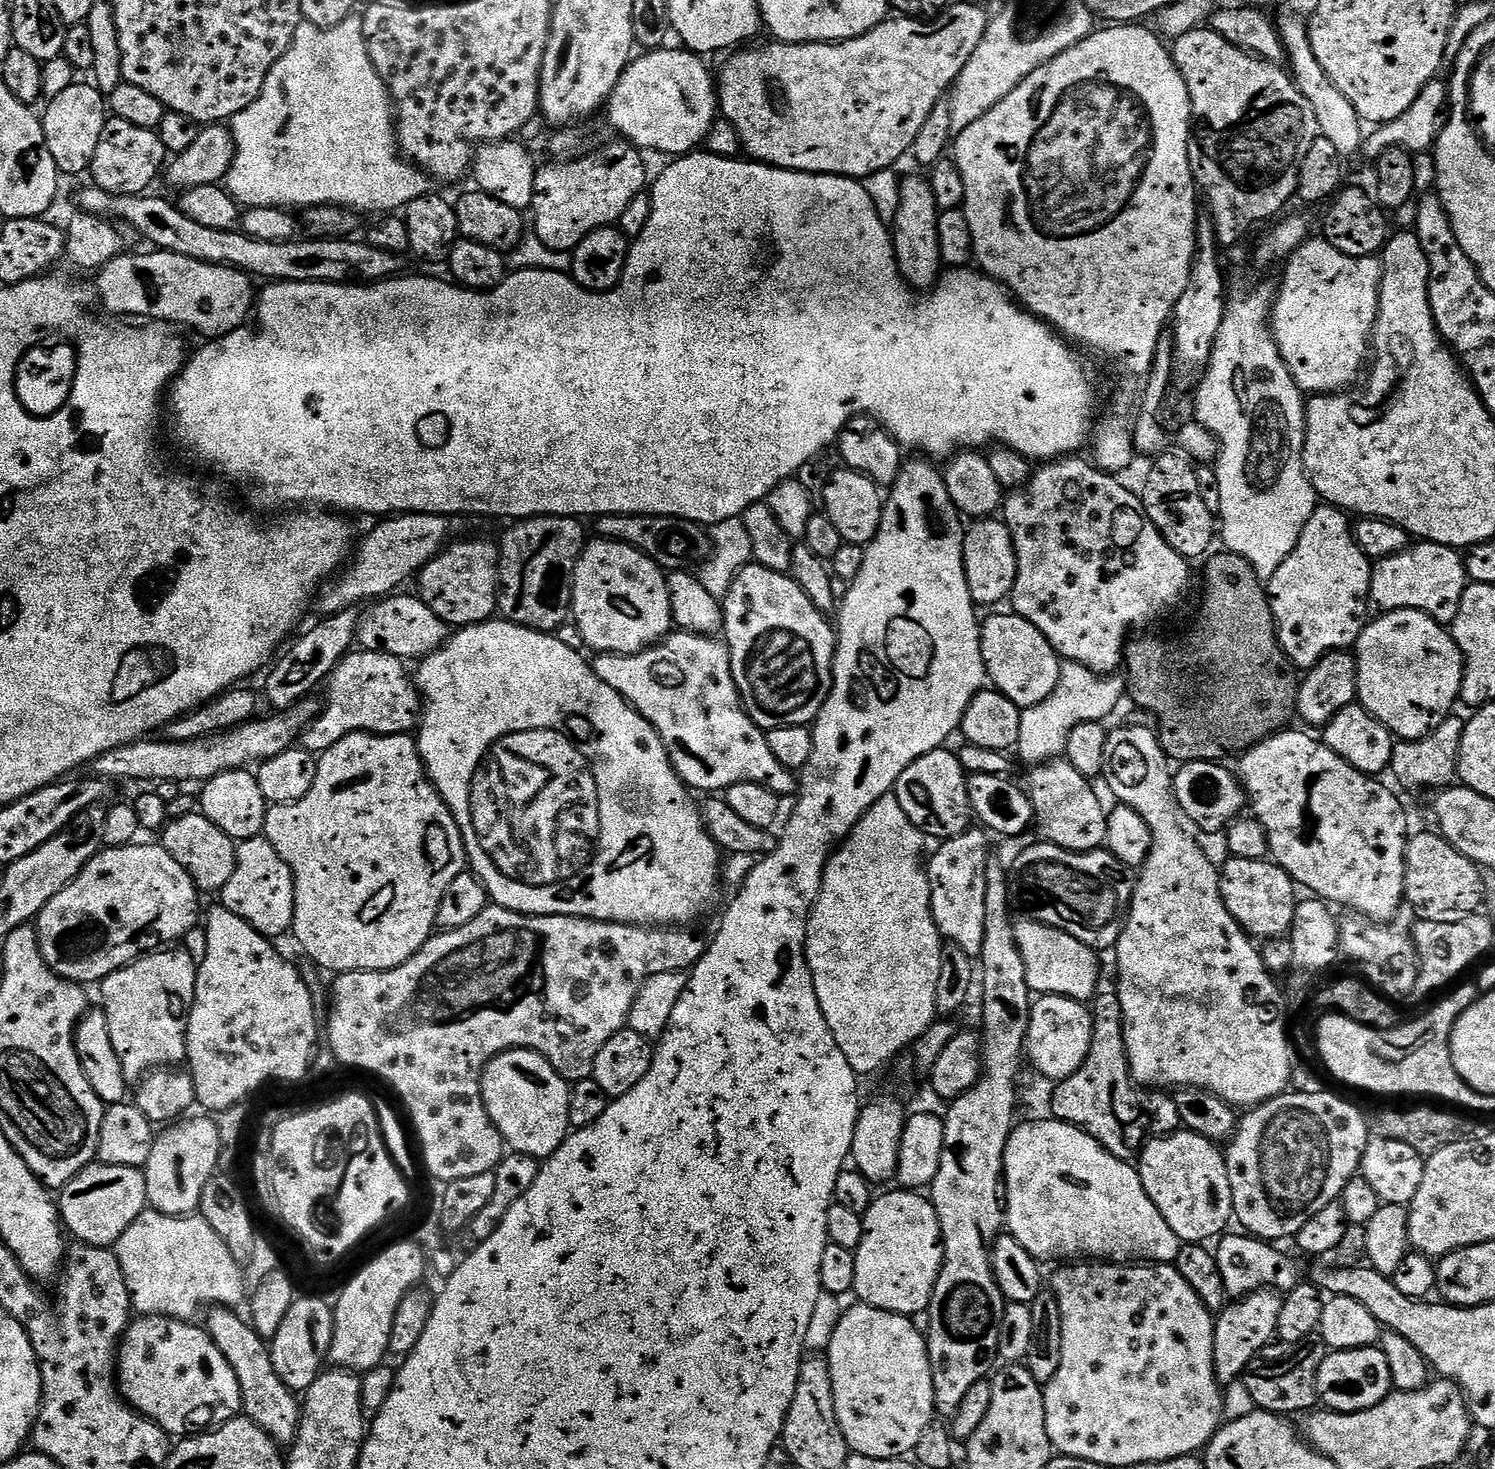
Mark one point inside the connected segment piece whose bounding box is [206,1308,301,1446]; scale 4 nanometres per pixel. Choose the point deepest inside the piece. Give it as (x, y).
(264, 1399)

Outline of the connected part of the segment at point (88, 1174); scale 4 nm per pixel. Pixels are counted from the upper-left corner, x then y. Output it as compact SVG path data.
M97 1163L95 1166L83 1168L73 1179L59 1189L58 1213L63 1227L77 1236L79 1243L94 1248L108 1248L115 1245L120 1235L146 1211L148 1195L144 1186L144 1174L141 1169Z

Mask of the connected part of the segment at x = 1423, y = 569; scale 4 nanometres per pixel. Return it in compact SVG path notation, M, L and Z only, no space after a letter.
M1416 542L1396 556L1385 556L1373 567L1368 606L1376 614L1418 610L1448 626L1458 614L1460 599L1468 583L1466 564L1457 549Z

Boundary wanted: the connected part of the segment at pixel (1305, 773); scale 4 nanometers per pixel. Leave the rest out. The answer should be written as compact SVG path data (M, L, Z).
M1281 730L1274 736L1269 736L1267 740L1260 744L1255 744L1247 752L1239 757L1240 772L1238 779L1242 785L1247 799L1252 804L1251 815L1264 828L1264 833L1268 839L1268 850L1271 859L1287 876L1292 877L1297 885L1309 888L1313 897L1336 906L1341 904L1344 908L1349 908L1349 913L1363 918L1368 922L1388 922L1392 915L1399 908L1402 908L1404 898L1404 846L1406 843L1406 831L1404 832L1404 808L1400 805L1400 800L1388 788L1383 788L1373 777L1363 776L1354 766L1350 766L1334 750L1330 750L1324 745L1323 739L1307 736L1304 732L1292 732L1293 730Z

